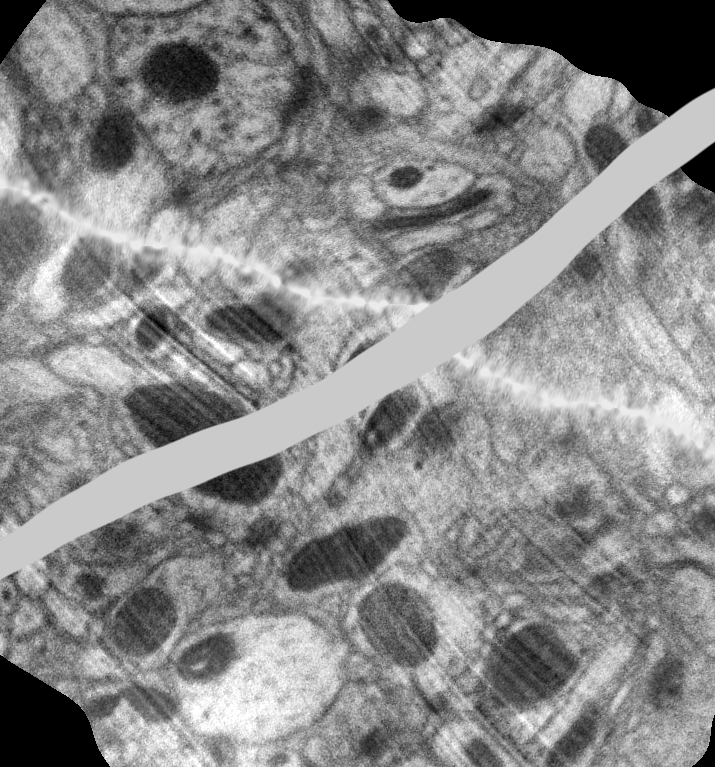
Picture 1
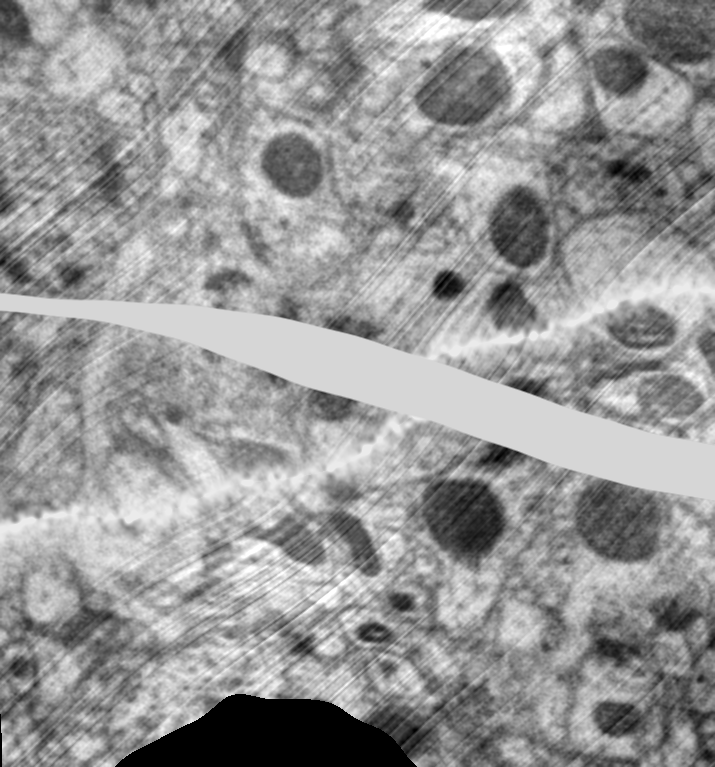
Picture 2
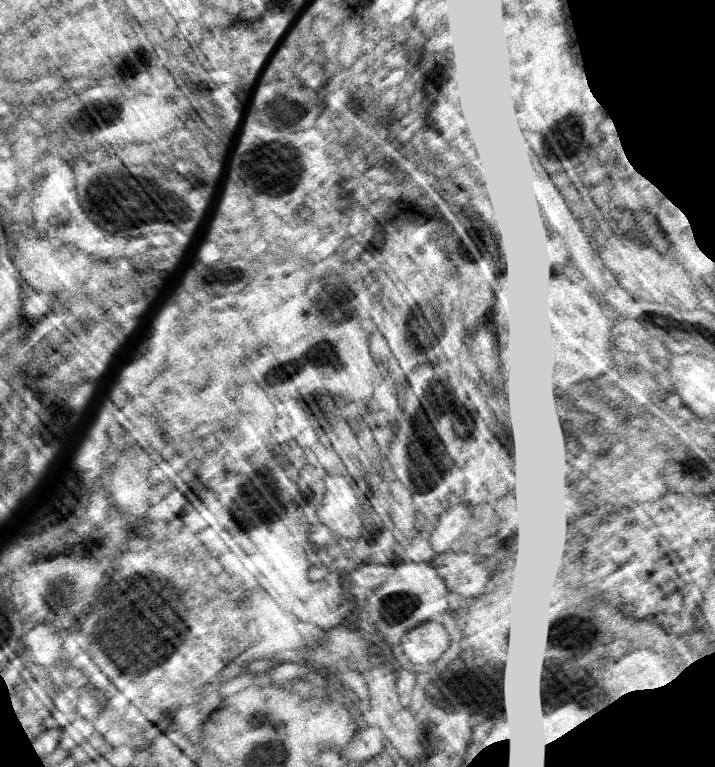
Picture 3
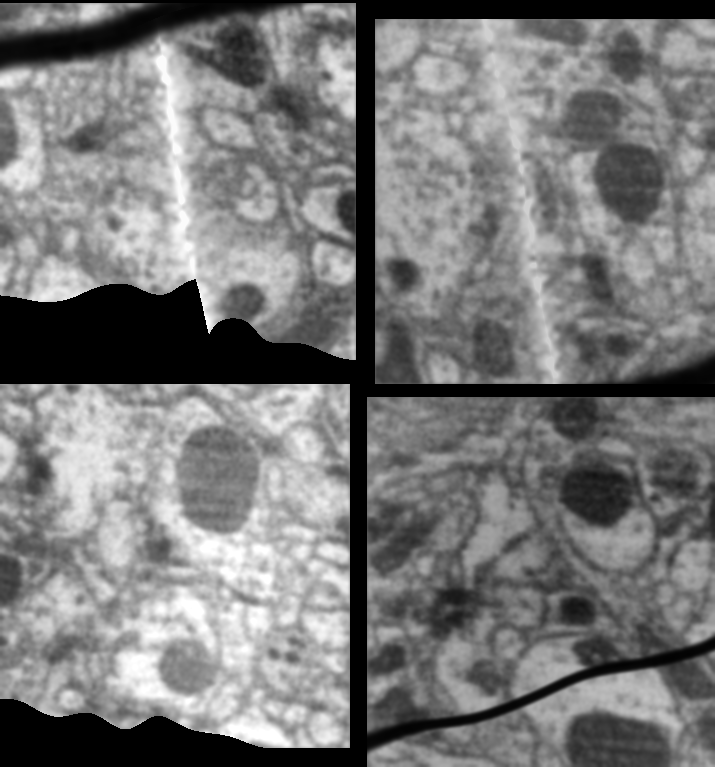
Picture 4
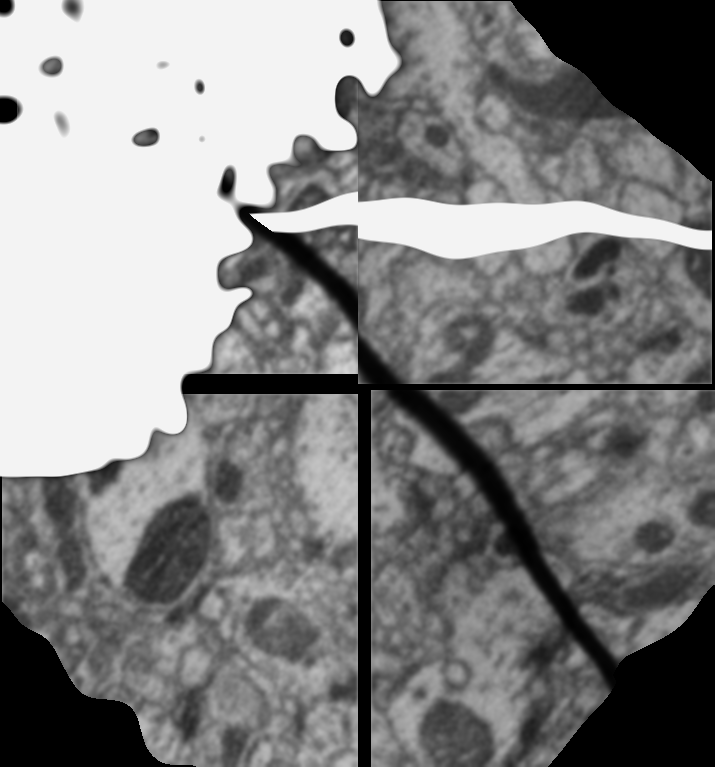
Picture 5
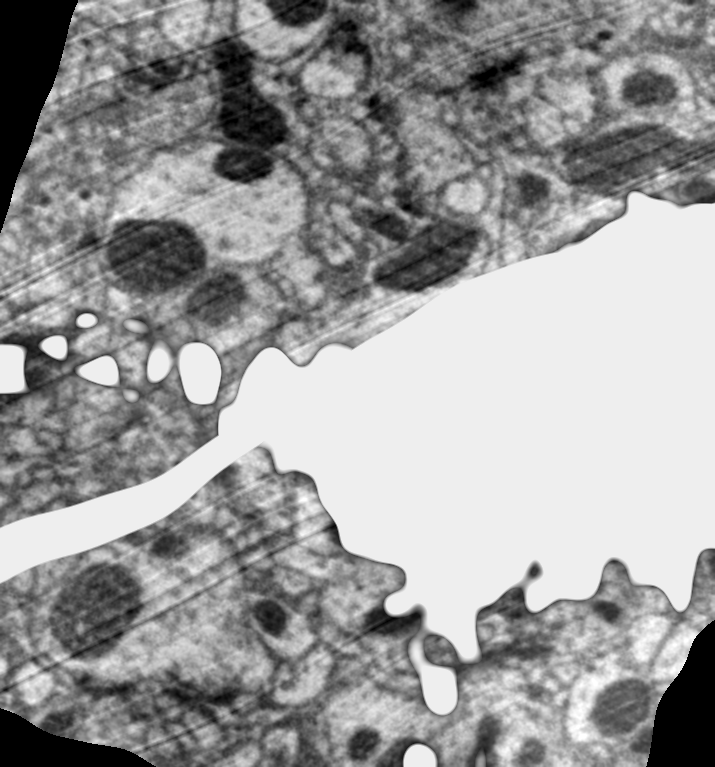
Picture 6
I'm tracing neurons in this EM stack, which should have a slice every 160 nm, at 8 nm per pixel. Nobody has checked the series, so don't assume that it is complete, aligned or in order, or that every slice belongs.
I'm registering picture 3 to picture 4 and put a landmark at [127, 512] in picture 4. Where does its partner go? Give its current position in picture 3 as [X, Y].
[246, 597]

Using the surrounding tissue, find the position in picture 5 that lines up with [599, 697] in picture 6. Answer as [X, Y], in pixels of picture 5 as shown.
[692, 284]

